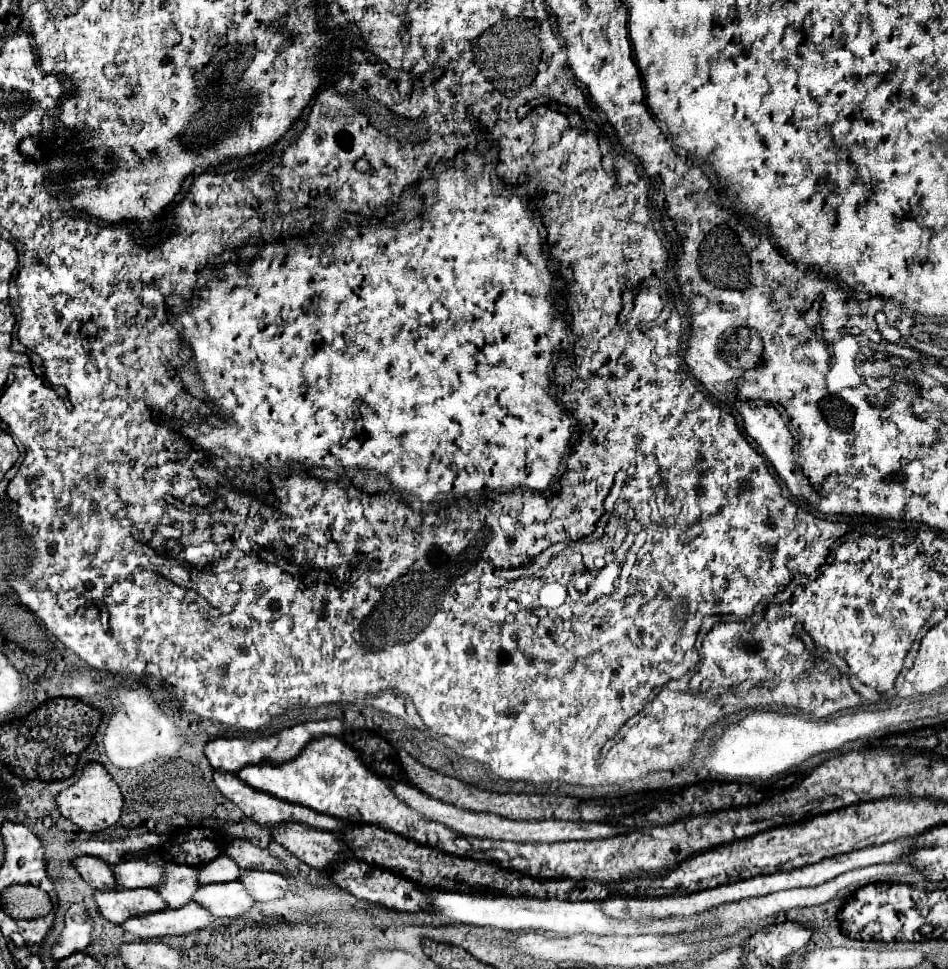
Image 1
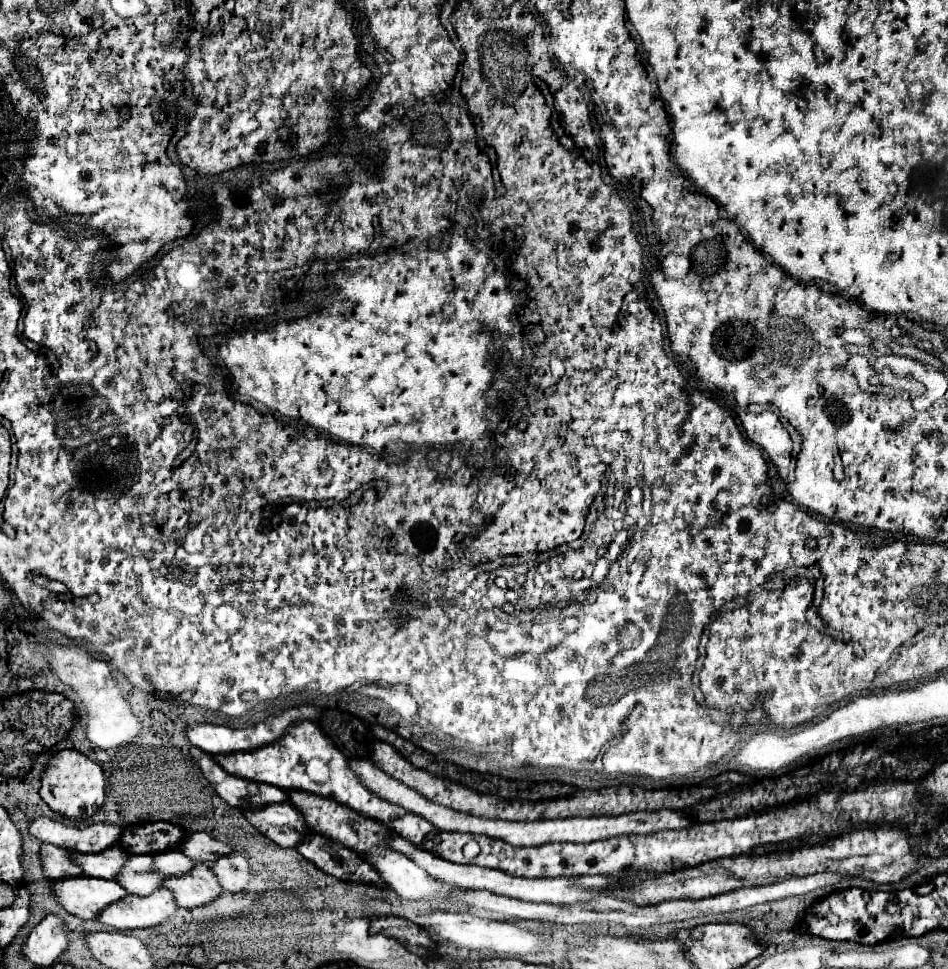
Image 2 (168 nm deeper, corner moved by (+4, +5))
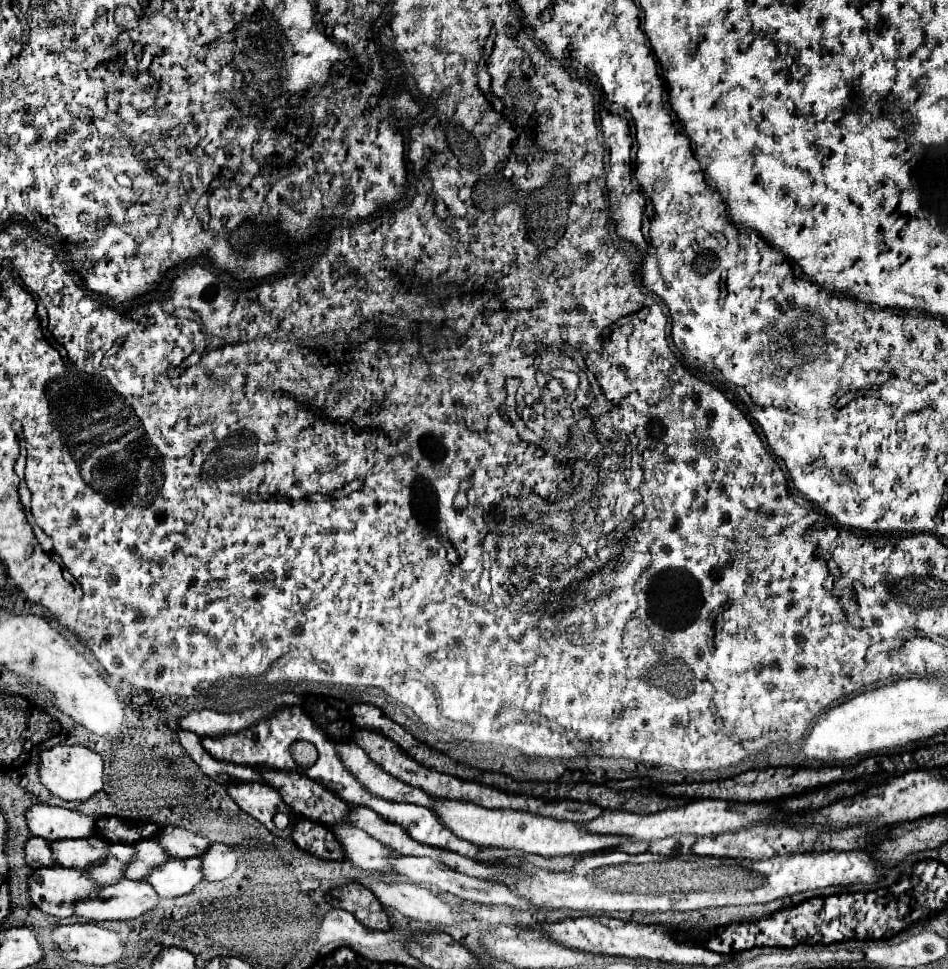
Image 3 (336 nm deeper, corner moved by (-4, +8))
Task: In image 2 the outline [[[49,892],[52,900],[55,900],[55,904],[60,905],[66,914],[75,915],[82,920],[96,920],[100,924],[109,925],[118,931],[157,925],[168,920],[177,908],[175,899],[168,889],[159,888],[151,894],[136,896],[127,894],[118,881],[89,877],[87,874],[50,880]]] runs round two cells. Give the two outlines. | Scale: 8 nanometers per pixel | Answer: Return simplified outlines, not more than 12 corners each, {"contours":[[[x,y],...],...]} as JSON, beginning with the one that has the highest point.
{"contours":[[[78,874],[50,880],[66,914],[97,920],[127,896],[118,881]],[[172,893],[127,894],[96,921],[118,931],[168,920]]]}

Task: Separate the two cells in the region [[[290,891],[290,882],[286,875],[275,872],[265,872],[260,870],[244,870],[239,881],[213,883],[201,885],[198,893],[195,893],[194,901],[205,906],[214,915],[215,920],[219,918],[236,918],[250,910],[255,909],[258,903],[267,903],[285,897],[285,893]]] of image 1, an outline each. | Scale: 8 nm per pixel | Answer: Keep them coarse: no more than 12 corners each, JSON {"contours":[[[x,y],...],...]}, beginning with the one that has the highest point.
{"contours":[[[244,870],[239,881],[260,903],[285,897],[286,875]],[[241,881],[201,885],[194,901],[215,920],[259,903]]]}

